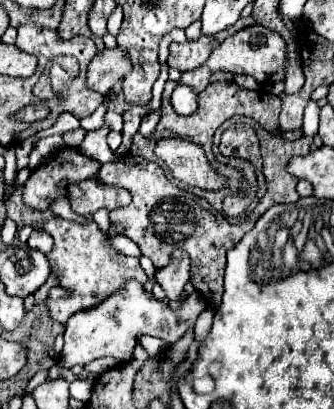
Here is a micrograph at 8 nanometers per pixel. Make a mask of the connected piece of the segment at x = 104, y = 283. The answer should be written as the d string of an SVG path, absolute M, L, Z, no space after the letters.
M51 216L43 222L43 230L55 240L53 250L47 254L47 260L51 264L51 272L57 276L57 286L71 292L65 298L57 298L57 300L47 298L45 304L47 304L49 316L53 320L65 324L71 314L91 308L97 302L103 302L107 296L111 296L115 290L119 290L119 286L127 278L135 278L141 284L147 282L147 274L141 268L139 258L117 252L111 246L105 232L101 232L101 228L93 220L81 224L81 222L65 220L59 216Z

